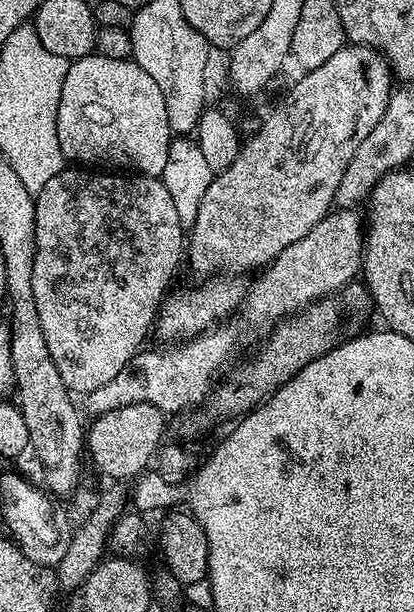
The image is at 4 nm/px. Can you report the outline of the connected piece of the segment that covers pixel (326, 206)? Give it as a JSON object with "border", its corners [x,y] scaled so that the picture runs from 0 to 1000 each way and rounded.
{"border":[[[831,72],[829,80],[814,83],[814,90],[804,90],[804,96],[775,103],[775,109],[739,114],[729,124],[732,127],[705,142],[703,154],[686,162],[684,172],[669,173],[645,193],[633,193],[621,221],[594,225],[585,232],[585,243],[560,270],[548,278],[512,288],[505,307],[486,324],[486,338],[476,345],[471,366],[459,369],[457,392],[447,400],[449,425],[454,428],[461,425],[461,436],[471,444],[500,446],[490,449],[577,449],[568,446],[597,446],[604,440],[626,443],[664,426],[669,417],[679,417],[679,410],[688,410],[688,404],[698,404],[703,397],[717,397],[717,391],[746,384],[746,377],[756,377],[756,371],[766,371],[766,364],[775,364],[775,358],[802,346],[814,309],[824,301],[833,276],[845,270],[853,253],[860,252],[882,224],[901,214],[911,201],[923,198],[935,170],[942,168],[949,157],[944,105],[925,88],[886,74]]]}

